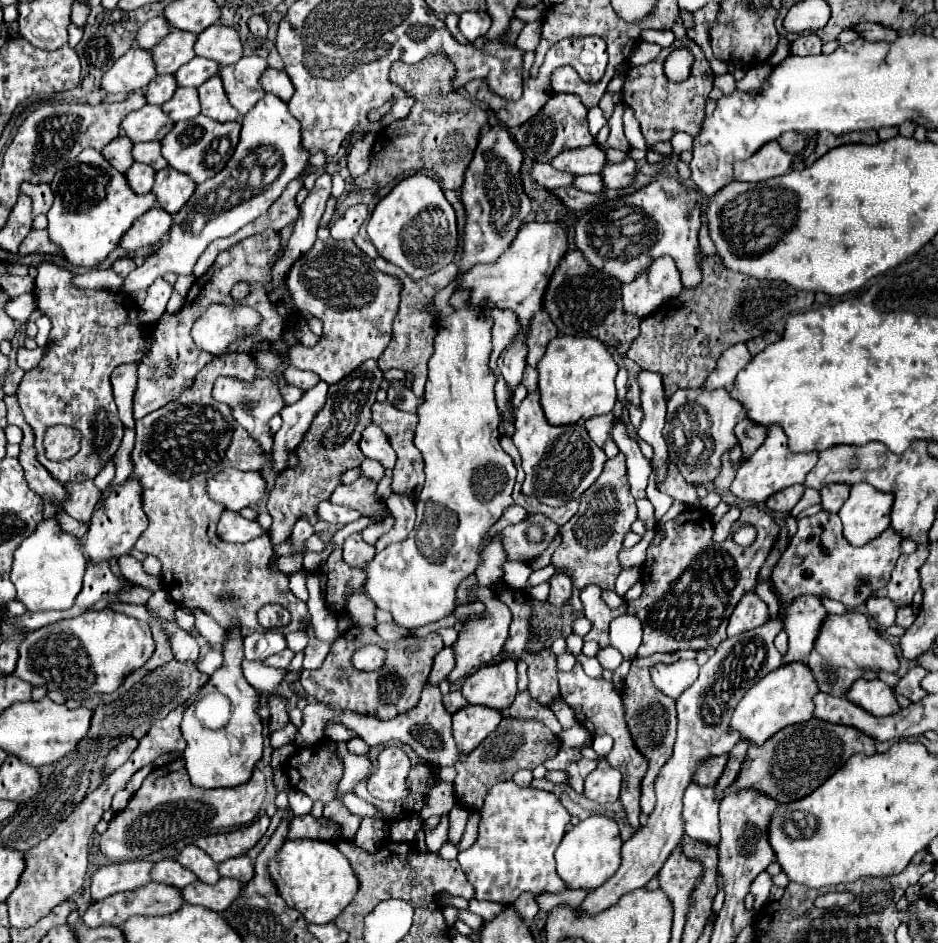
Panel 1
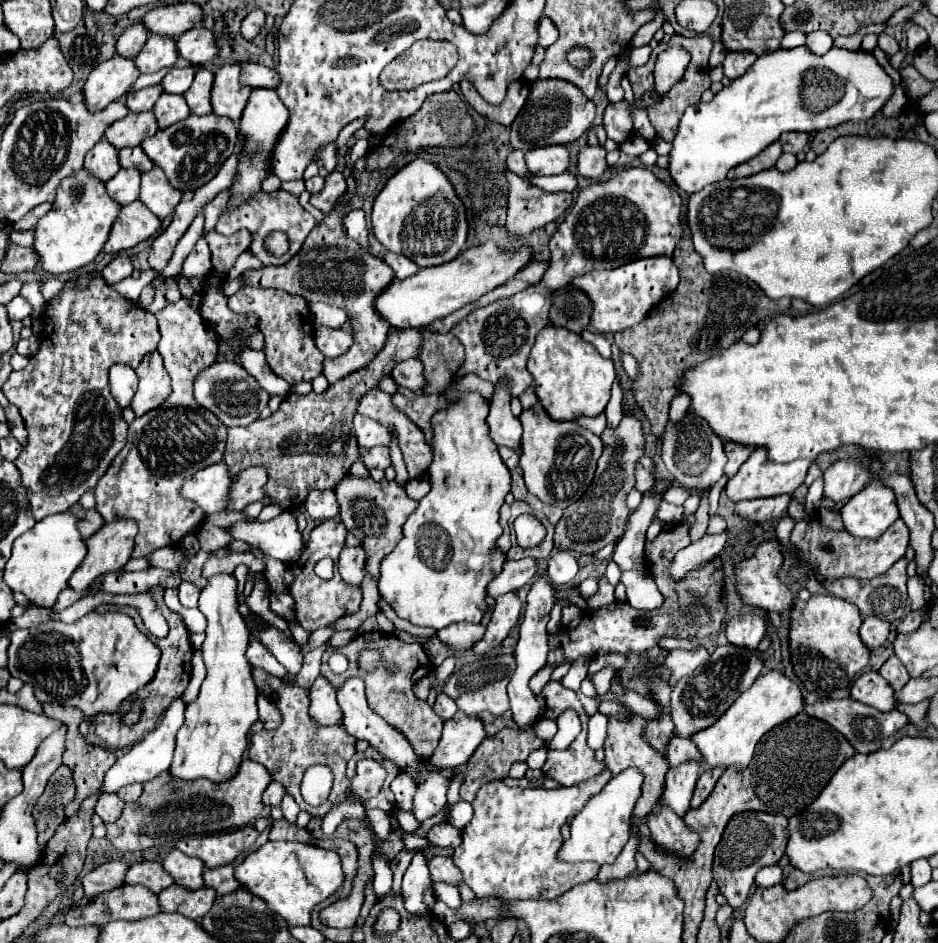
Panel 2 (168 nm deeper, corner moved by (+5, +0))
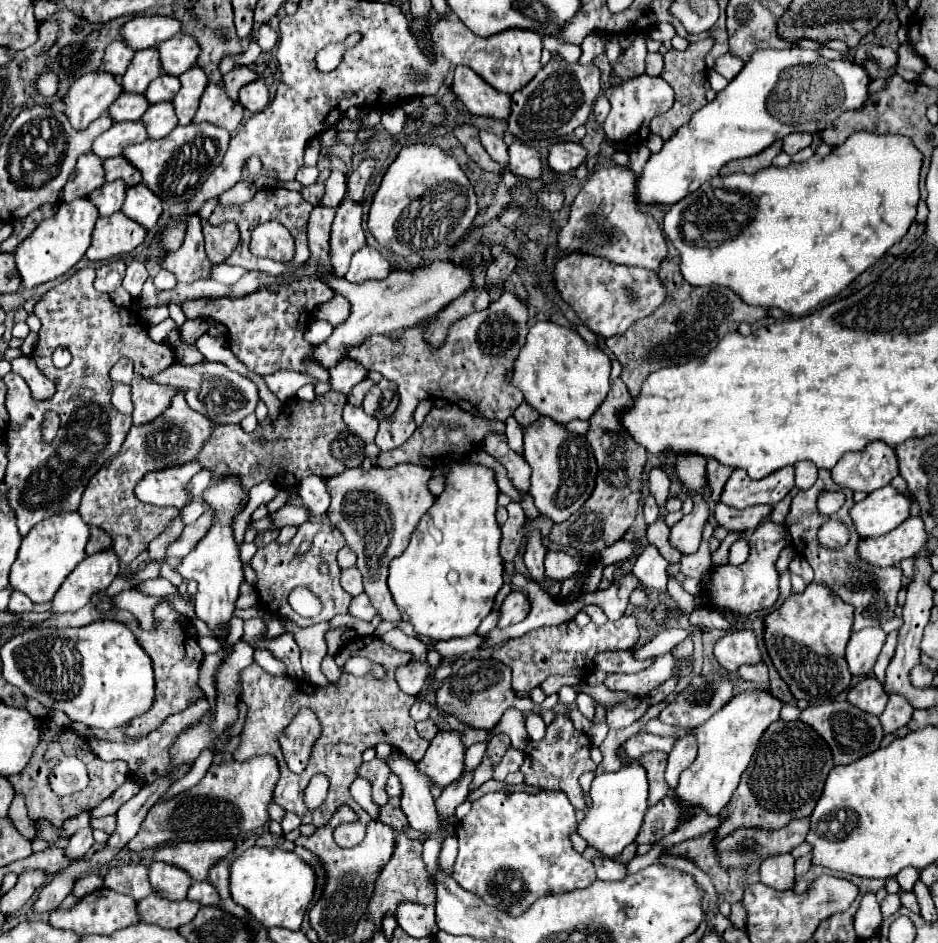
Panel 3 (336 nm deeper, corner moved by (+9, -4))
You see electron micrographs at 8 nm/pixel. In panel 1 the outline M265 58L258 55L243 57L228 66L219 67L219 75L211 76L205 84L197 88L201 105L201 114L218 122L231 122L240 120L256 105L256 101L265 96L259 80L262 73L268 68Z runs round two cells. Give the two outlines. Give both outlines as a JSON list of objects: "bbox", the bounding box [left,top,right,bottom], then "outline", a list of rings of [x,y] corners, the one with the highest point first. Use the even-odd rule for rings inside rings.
[{"bbox":[219,55,268,118],"outline":[[[258,55],[243,57],[228,66],[219,67],[220,79],[228,101],[242,118],[256,105],[256,101],[265,96],[259,80],[268,68],[265,58]]]},{"bbox":[197,76,240,122],"outline":[[[211,76],[205,84],[197,88],[201,105],[201,114],[218,122],[240,120],[238,111],[230,104],[226,92],[223,90],[223,79]]]}]

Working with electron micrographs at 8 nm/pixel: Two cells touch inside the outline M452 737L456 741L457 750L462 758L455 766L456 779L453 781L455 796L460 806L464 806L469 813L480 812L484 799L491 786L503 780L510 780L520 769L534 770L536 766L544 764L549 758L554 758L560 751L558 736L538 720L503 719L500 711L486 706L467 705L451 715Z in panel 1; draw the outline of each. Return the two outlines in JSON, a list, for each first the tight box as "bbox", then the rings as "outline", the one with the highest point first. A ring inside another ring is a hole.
[{"bbox":[452,705,502,755],"outline":[[[467,705],[452,714],[452,737],[460,755],[470,755],[474,748],[498,728],[502,719],[500,711],[480,705]]]},{"bbox":[453,719,560,813],"outline":[[[502,719],[498,728],[491,732],[470,755],[462,756],[455,766],[456,779],[453,781],[455,796],[460,806],[469,813],[480,812],[491,786],[503,780],[510,780],[520,769],[534,770],[560,751],[558,736],[538,720]]]}]

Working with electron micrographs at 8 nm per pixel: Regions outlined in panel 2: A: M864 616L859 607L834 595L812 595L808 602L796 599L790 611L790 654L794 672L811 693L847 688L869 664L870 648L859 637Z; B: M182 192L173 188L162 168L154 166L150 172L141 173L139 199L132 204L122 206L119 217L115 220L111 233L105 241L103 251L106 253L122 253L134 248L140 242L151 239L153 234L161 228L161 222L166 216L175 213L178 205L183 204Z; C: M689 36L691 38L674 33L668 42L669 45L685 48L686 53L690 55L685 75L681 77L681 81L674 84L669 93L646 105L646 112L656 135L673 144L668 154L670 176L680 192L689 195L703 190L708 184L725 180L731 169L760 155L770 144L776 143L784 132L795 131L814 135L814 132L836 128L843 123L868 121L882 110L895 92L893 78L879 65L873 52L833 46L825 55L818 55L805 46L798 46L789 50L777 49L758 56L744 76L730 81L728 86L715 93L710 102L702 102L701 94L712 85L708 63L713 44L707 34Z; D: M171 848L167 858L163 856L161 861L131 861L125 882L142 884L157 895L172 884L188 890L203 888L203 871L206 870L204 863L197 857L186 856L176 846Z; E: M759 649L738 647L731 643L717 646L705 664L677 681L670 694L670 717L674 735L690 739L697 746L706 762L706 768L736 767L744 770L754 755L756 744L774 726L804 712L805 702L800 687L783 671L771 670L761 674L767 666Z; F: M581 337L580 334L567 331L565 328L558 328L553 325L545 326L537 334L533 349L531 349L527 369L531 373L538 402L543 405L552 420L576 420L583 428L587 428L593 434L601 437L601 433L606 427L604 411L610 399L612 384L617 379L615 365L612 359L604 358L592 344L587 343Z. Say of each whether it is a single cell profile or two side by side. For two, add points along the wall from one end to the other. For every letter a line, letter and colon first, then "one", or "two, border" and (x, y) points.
A: one
B: two, border (137, 199), (149, 210), (161, 220)
C: two, border (699, 101), (691, 104), (682, 113), (672, 143)
D: two, border (161, 861), (162, 867), (174, 879), (175, 883)
E: two, border (760, 673), (714, 723), (697, 731), (690, 739)
F: two, border (603, 413), (592, 416), (584, 415), (575, 419)

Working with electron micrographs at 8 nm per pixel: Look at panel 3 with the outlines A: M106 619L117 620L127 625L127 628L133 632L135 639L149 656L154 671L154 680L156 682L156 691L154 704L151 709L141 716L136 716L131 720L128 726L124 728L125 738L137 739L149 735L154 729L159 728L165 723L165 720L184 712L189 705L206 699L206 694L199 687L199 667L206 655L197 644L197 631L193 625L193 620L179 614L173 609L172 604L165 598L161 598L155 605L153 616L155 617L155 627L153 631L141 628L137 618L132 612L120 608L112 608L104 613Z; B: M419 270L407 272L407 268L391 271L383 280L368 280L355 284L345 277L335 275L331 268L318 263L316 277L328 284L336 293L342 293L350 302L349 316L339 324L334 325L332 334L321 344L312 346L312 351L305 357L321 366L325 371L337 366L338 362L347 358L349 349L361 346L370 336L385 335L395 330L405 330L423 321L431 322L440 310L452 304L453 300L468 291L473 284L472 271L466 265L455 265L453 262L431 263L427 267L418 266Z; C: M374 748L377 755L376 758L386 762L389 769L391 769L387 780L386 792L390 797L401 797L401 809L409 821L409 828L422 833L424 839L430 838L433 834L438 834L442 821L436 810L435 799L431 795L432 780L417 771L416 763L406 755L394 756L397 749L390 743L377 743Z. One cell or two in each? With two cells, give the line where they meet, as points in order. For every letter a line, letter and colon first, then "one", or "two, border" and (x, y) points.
A: one
B: one
C: two, border (391, 773), (393, 772), (400, 781), (401, 797)

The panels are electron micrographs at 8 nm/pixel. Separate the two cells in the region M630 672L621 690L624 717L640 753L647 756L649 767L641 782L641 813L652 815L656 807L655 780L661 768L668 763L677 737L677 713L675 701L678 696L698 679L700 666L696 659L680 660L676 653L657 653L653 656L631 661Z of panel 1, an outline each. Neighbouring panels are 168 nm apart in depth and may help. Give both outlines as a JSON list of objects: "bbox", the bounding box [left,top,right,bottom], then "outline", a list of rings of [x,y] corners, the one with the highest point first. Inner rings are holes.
[{"bbox":[621,653,679,817],"outline":[[[657,653],[644,658],[634,657],[634,660],[631,661],[630,672],[625,678],[625,683],[621,690],[625,711],[624,717],[630,734],[633,736],[634,743],[640,753],[647,756],[649,761],[649,767],[641,782],[640,798],[641,813],[649,817],[652,815],[657,801],[655,780],[658,778],[661,768],[668,763],[673,754],[678,723],[675,701],[656,687],[655,682],[653,682],[652,670],[659,663],[668,665],[674,663],[674,661],[678,661],[678,659],[679,657],[676,653]]]},{"bbox":[652,659,699,701],"outline":[[[678,659],[668,665],[659,663],[652,670],[653,682],[662,693],[676,701],[678,696],[698,679],[699,670],[696,659]]]}]

